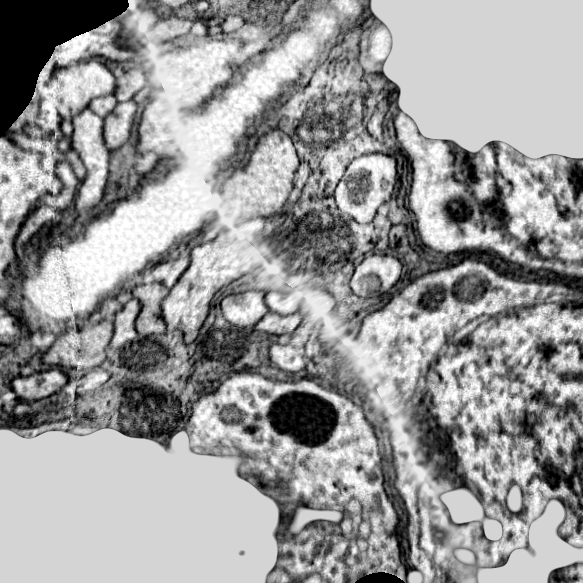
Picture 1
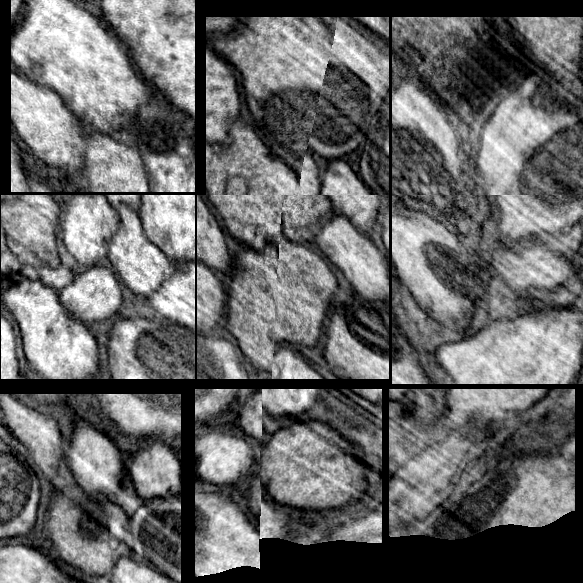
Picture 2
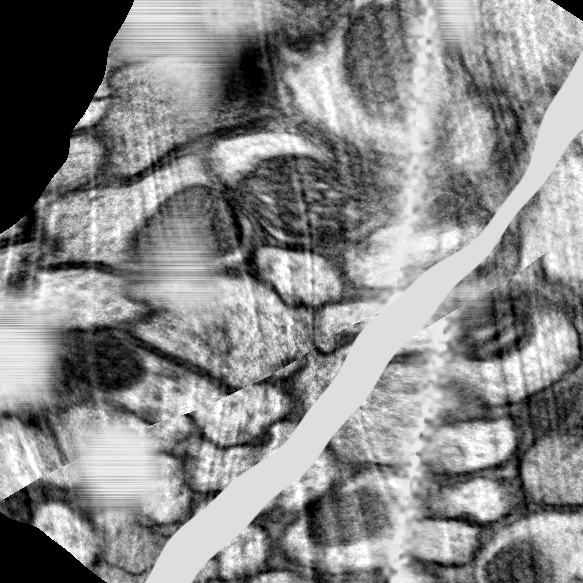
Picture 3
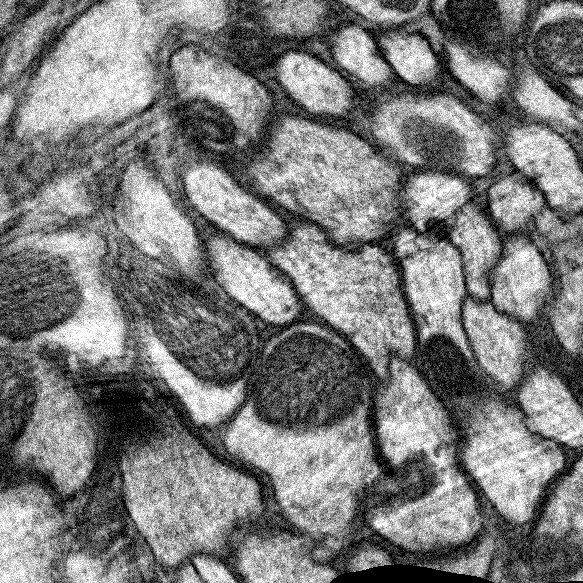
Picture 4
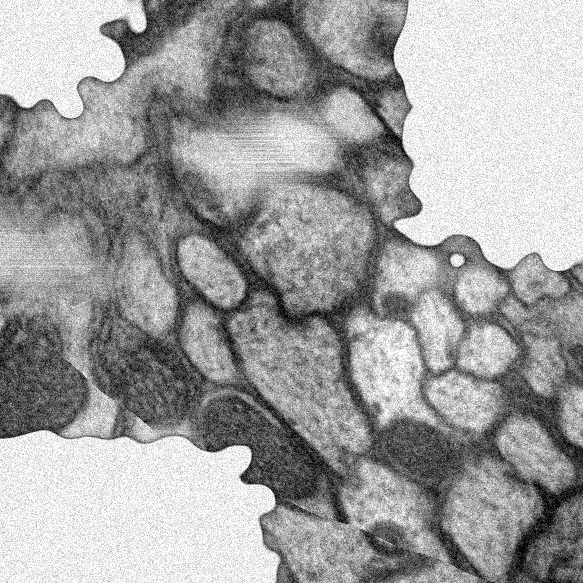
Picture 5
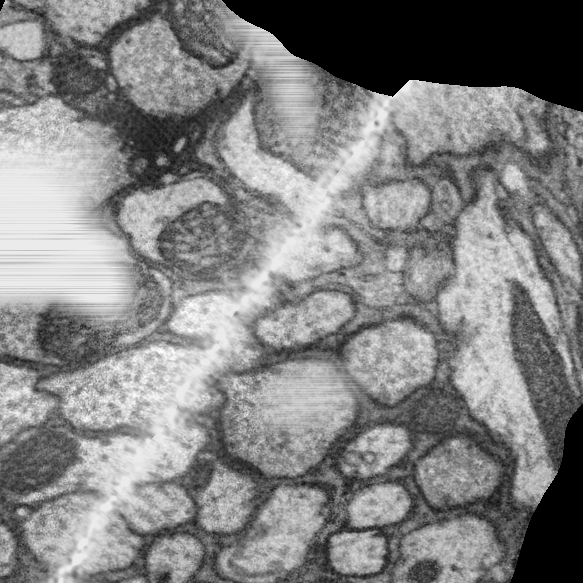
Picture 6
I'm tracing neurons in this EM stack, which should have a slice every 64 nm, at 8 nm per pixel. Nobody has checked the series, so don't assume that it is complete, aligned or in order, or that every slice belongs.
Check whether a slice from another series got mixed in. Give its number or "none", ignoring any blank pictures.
1

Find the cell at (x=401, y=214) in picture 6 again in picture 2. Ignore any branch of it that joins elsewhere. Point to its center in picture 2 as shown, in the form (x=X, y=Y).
(x=521, y=267)

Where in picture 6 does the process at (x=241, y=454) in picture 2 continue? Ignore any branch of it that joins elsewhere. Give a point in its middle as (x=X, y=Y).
(x=380, y=505)

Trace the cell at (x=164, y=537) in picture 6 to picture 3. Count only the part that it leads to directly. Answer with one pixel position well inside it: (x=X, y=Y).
(x=242, y=550)

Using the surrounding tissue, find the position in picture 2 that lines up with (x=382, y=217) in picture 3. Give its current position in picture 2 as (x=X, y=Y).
(x=435, y=211)

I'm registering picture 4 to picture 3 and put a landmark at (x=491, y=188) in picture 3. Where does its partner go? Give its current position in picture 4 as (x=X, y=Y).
(x=85, y=169)

